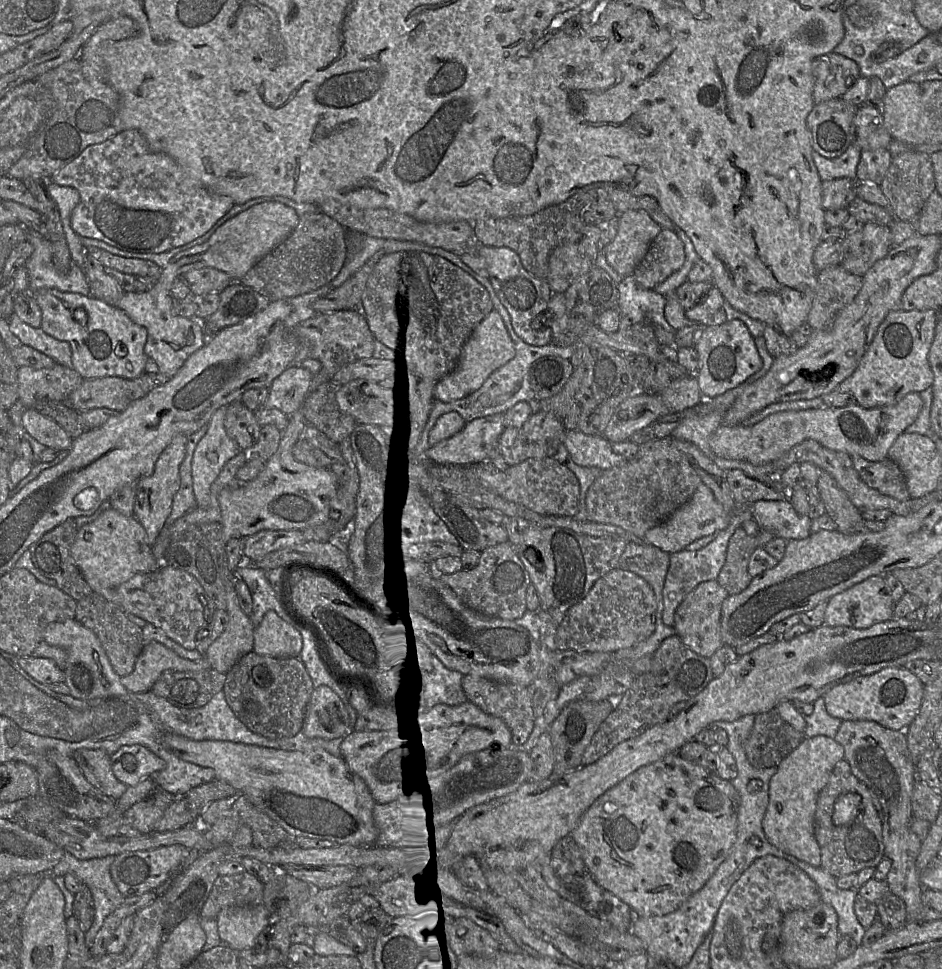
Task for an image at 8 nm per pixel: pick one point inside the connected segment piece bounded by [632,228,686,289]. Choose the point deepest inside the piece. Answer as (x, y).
(666, 254)

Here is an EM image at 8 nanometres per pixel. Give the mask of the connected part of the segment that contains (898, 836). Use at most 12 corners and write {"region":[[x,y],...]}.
{"region":[[842,721],[835,741],[878,797],[888,890],[916,919],[916,767],[904,731]]}

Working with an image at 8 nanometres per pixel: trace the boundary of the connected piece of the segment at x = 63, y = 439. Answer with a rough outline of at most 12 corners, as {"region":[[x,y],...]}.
{"region":[[25,408],[24,430],[46,447],[70,449],[72,438],[53,419]]}

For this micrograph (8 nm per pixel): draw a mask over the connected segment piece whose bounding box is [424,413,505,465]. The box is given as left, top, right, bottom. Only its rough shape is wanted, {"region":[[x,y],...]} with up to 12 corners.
{"region":[[505,413],[475,419],[424,456],[471,465],[498,452]]}

